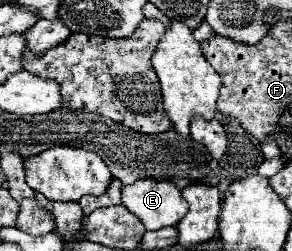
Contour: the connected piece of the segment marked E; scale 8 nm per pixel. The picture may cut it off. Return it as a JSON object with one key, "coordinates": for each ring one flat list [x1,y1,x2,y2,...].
{"coordinates":[[152,178,122,186,122,204,140,218,146,230,176,226,188,210,186,200,172,182]]}

